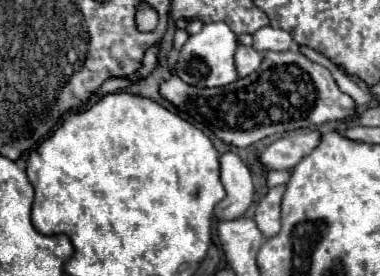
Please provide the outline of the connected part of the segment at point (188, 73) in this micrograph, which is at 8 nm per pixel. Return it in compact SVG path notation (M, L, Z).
M210 22L204 24L204 28L190 36L186 40L186 44L182 46L178 58L176 58L176 74L192 84L192 86L200 86L200 88L212 88L212 86L226 86L234 80L238 80L238 72L234 66L234 52L238 46L238 38L236 34L228 28L228 24L224 22Z

